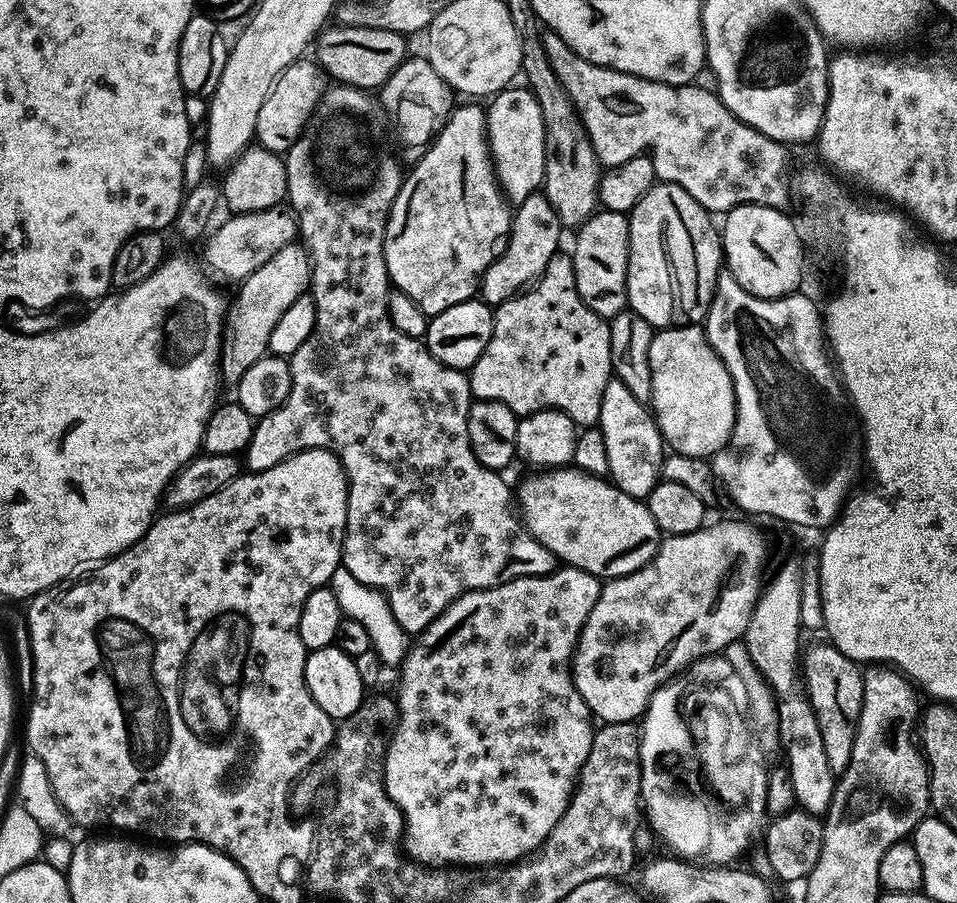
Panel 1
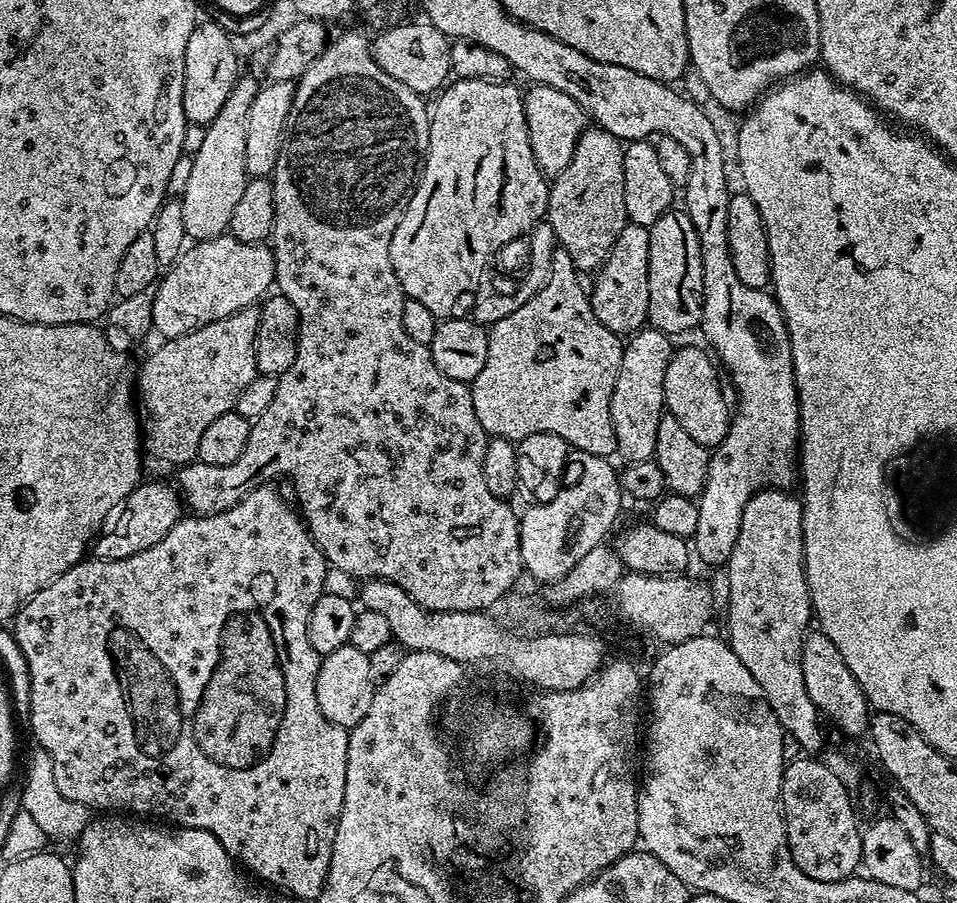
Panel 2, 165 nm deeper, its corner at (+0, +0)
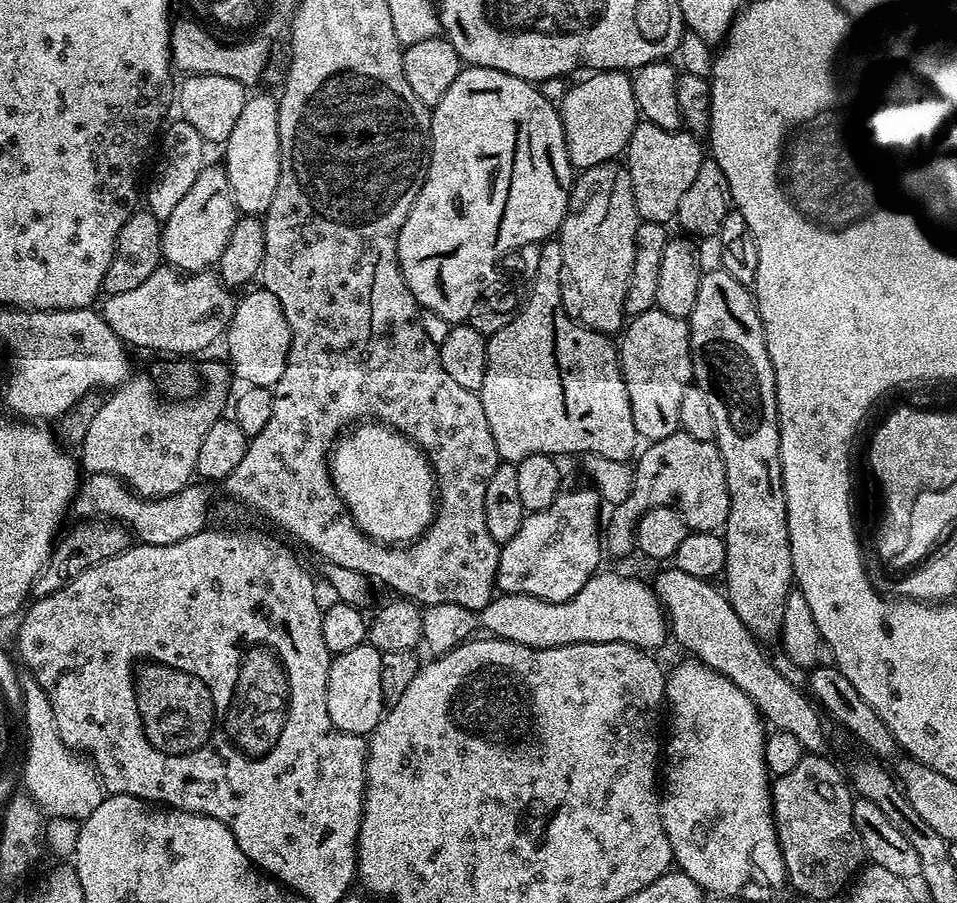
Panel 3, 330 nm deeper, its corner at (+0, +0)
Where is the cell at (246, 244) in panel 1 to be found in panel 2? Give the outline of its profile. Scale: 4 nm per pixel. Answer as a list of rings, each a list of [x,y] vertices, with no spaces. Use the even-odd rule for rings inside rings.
[[[225,234],[209,240],[195,241],[191,246],[193,248],[186,249],[177,258],[176,265],[169,272],[167,269],[155,285],[152,328],[160,331],[161,337],[164,338],[181,336],[183,332],[193,332],[210,322],[218,322],[238,310],[253,307],[269,291],[267,288],[273,287],[276,278],[274,254],[267,243],[251,244]]]

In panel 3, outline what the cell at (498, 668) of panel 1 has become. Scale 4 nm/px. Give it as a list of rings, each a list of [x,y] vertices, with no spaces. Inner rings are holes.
[[[681,430],[670,434],[670,438],[653,440],[645,448],[648,449],[645,452],[643,449],[639,453],[634,464],[630,498],[626,498],[626,502],[615,505],[611,509],[612,517],[609,520],[607,517],[606,523],[603,525],[602,548],[607,555],[608,552],[612,556],[628,556],[631,552],[635,553],[637,551],[636,527],[638,522],[642,518],[642,514],[646,514],[655,508],[672,508],[678,514],[682,514],[686,526],[694,532],[719,533],[728,520],[730,494],[726,486],[726,470],[722,466],[722,454],[713,441],[694,438]]]

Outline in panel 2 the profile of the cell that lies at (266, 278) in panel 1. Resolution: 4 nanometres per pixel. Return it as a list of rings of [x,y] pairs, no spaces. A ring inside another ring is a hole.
[[[259,307],[243,308],[218,322],[210,322],[193,332],[183,332],[163,341],[157,352],[152,352],[144,360],[138,372],[138,400],[144,408],[142,412],[142,432],[146,437],[146,448],[160,460],[168,464],[183,466],[196,460],[198,441],[206,426],[222,414],[233,411],[238,402],[238,394],[250,386],[257,376],[256,331],[260,321]]]

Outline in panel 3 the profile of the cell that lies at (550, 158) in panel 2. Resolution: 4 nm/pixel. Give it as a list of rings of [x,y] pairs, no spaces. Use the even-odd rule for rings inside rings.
[[[596,70],[591,74],[588,74],[588,77],[586,77],[581,84],[574,85],[573,88],[565,94],[564,101],[559,101],[558,111],[560,114],[560,121],[564,127],[564,142],[568,147],[568,157],[570,158],[573,169],[583,170],[585,168],[589,168],[590,166],[598,166],[599,164],[606,164],[615,161],[617,157],[619,157],[616,155],[618,155],[619,152],[621,155],[621,153],[627,149],[628,143],[630,142],[630,134],[634,131],[634,129],[636,129],[636,125],[638,123],[638,111],[635,102],[635,95],[632,93],[632,81],[633,77],[624,70]]]

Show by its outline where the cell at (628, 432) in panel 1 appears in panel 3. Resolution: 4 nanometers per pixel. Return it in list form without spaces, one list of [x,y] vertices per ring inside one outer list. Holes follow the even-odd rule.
[[[655,307],[646,310],[646,314],[631,317],[619,337],[620,373],[626,382],[626,394],[630,394],[634,430],[641,441],[670,438],[670,434],[681,431],[682,394],[693,383],[688,334],[685,317],[666,314]]]

